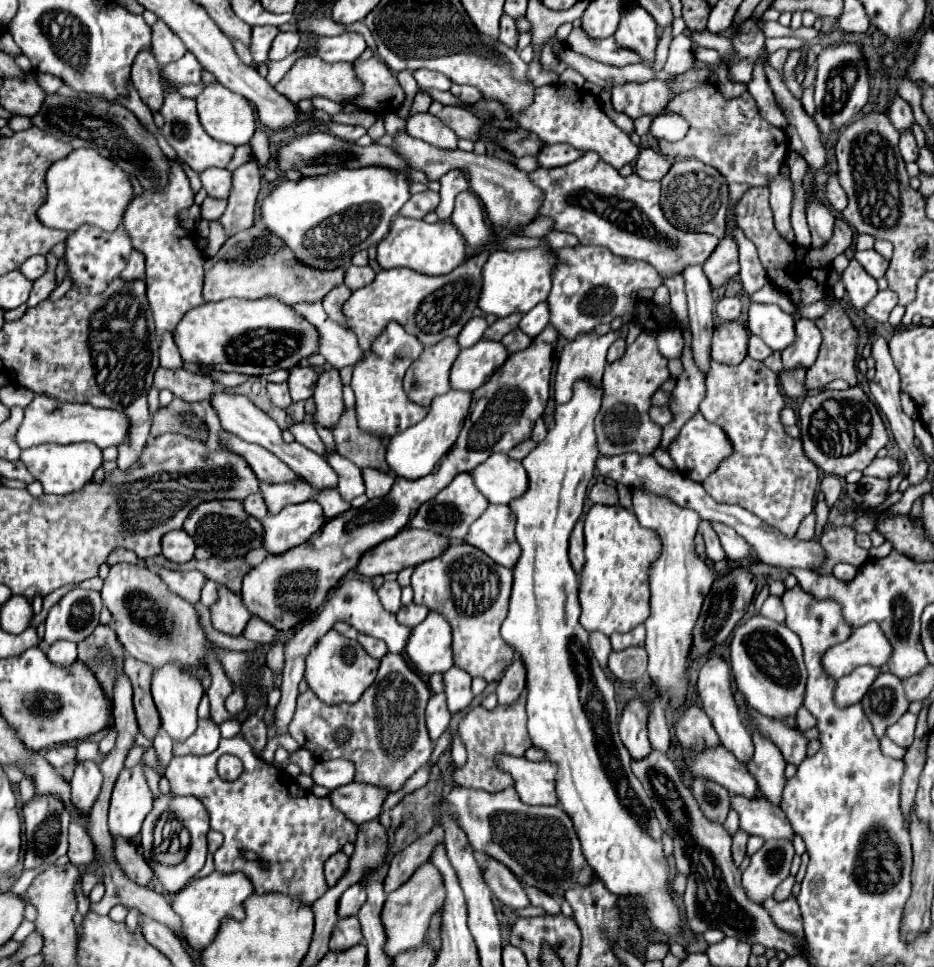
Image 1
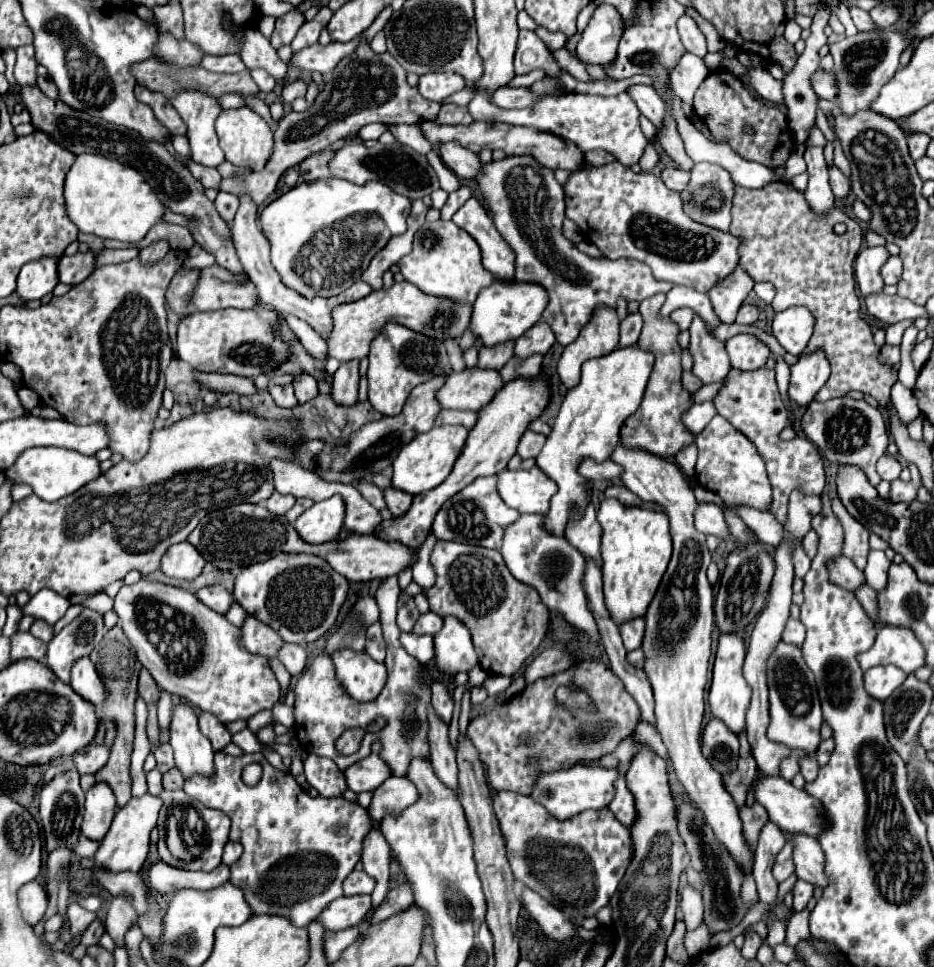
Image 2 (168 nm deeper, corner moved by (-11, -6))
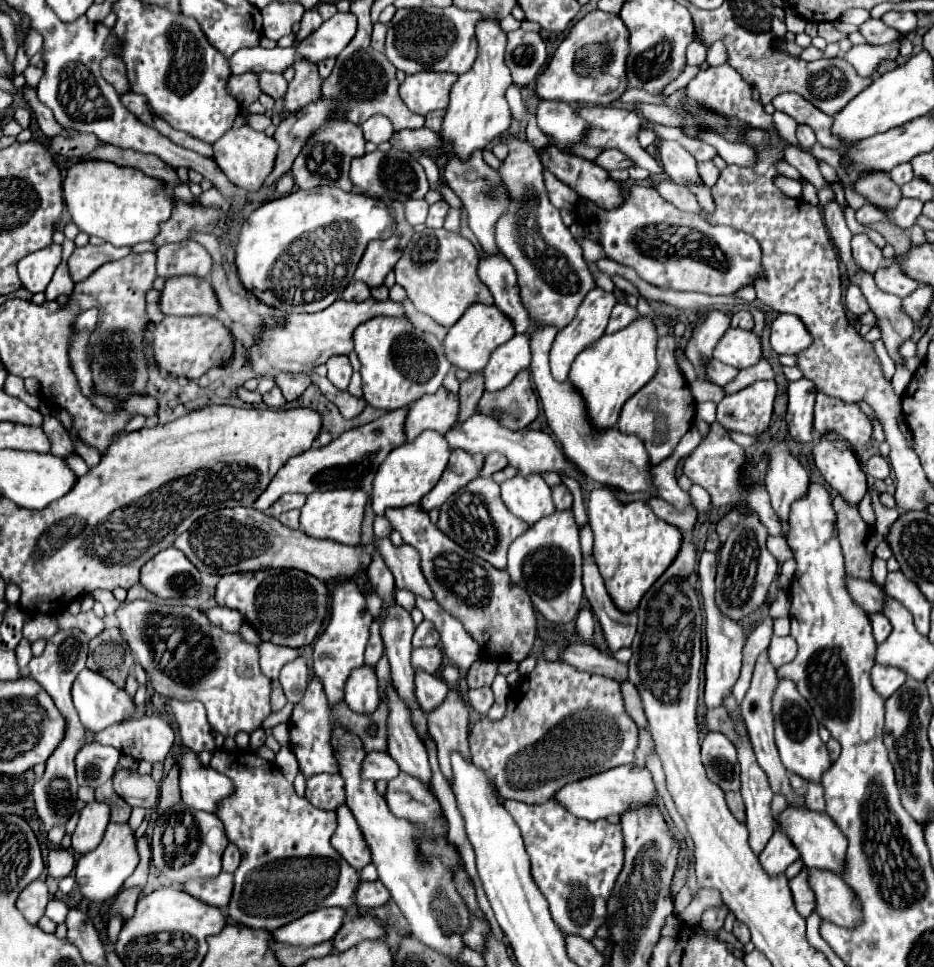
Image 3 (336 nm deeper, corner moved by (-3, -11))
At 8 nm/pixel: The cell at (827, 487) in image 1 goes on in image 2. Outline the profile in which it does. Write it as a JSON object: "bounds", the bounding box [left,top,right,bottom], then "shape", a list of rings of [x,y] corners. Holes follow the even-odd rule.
{"bounds":[831,498,869,570],"shape":[[[835,498],[831,506],[833,506],[833,514],[839,518],[843,532],[845,532],[843,556],[851,558],[855,566],[863,570],[867,564],[867,554],[869,554],[869,532],[855,518],[851,518],[851,514],[845,510],[839,498]]]}

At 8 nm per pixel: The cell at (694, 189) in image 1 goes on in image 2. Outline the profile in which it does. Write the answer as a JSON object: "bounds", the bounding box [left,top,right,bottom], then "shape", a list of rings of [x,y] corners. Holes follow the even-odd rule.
{"bounds":[681,162,735,232],"shape":[[[701,162],[691,168],[689,176],[691,176],[691,180],[687,184],[687,190],[681,192],[683,212],[699,224],[727,232],[729,224],[731,224],[731,204],[733,204],[733,196],[735,196],[735,182],[727,174],[727,170],[723,170],[721,166],[709,164],[709,162]]]}

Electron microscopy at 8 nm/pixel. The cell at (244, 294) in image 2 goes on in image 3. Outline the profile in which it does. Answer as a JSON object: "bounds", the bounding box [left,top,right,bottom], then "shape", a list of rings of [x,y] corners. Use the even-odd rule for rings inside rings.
{"bounds":[159,279,219,315],"shape":[[[167,279],[159,297],[163,315],[215,315],[219,301],[213,287],[205,279]]]}

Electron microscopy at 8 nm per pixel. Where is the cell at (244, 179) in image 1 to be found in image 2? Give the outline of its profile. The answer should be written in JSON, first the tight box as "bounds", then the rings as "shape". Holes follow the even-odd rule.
{"bounds":[221,46,441,206],"shape":[[[359,46],[351,58],[339,62],[339,66],[327,78],[323,92],[307,108],[307,112],[289,112],[279,120],[275,128],[275,148],[265,168],[237,178],[223,178],[221,190],[235,196],[251,196],[251,200],[261,206],[277,188],[279,178],[287,168],[303,162],[315,152],[329,148],[341,138],[355,136],[365,124],[421,124],[425,120],[435,120],[439,108],[441,106],[437,102],[425,100],[417,88],[407,84],[407,74],[401,70],[395,58],[391,58],[391,54],[375,54],[369,46]]]}

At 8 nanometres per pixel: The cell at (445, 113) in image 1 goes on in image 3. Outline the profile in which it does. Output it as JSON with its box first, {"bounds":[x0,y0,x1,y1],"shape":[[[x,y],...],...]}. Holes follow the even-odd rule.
{"bounds":[425,111,443,133],"shape":[[[429,111],[429,113],[425,115],[425,127],[431,129],[431,131],[435,131],[435,133],[439,131],[441,121],[443,121],[443,111]]]}

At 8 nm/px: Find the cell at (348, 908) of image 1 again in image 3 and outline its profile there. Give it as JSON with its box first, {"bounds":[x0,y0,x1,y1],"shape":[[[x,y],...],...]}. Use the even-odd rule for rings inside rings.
{"bounds":[271,907,345,947],"shape":[[[339,907],[319,909],[271,931],[271,937],[293,947],[311,947],[317,943],[325,943],[339,931],[343,915],[345,911]]]}

